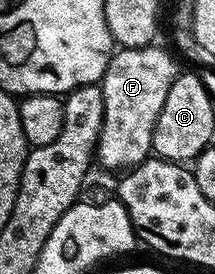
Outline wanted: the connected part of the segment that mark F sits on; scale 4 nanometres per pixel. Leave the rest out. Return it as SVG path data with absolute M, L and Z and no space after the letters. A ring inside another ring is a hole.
M155 43L145 48L117 47L113 51L110 62L106 66L106 74L99 82L104 103L102 130L96 143L95 159L104 168L135 168L143 160L149 159L152 152L152 135L154 126L158 124L158 114L162 114L162 106L166 103L166 94L170 94L170 86L174 86L178 75L176 60L164 48L156 48Z

